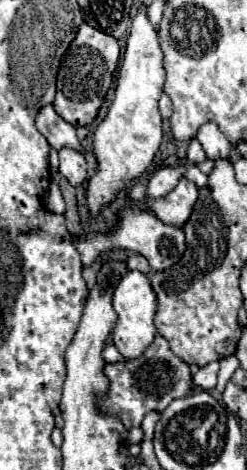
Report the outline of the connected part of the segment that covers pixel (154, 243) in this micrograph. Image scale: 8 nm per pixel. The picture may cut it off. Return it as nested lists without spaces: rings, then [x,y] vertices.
[[[137,206],[133,208],[125,208],[121,212],[121,224],[119,228],[105,236],[105,234],[91,234],[89,238],[85,238],[83,242],[73,238],[75,240],[75,246],[79,248],[79,254],[81,254],[81,262],[83,266],[91,266],[93,260],[105,252],[105,250],[111,250],[111,248],[125,248],[125,250],[133,250],[141,256],[147,258],[149,266],[153,272],[161,272],[161,270],[167,270],[171,268],[173,264],[177,264],[177,260],[181,260],[181,256],[185,254],[185,234],[181,228],[171,228],[167,224],[163,224],[153,212],[145,212],[145,210],[139,210]]]

